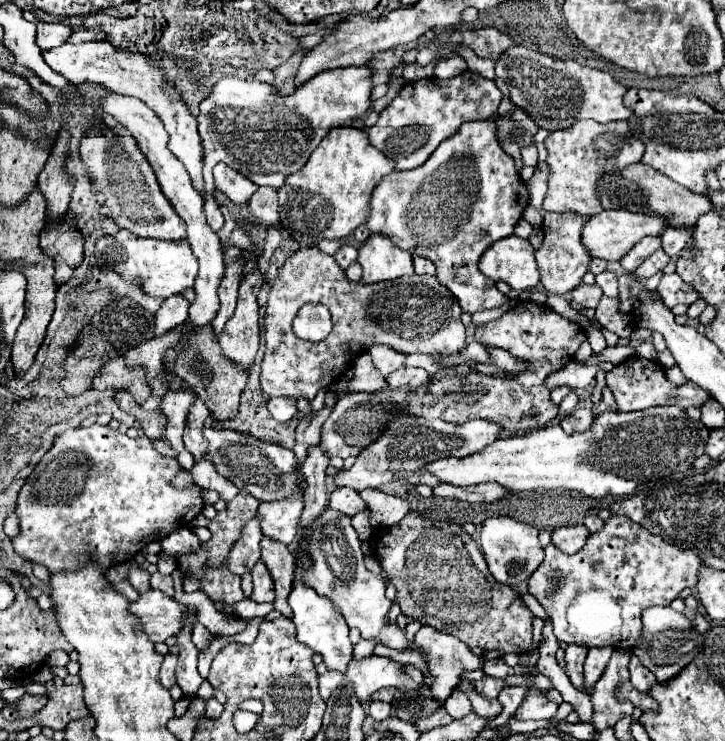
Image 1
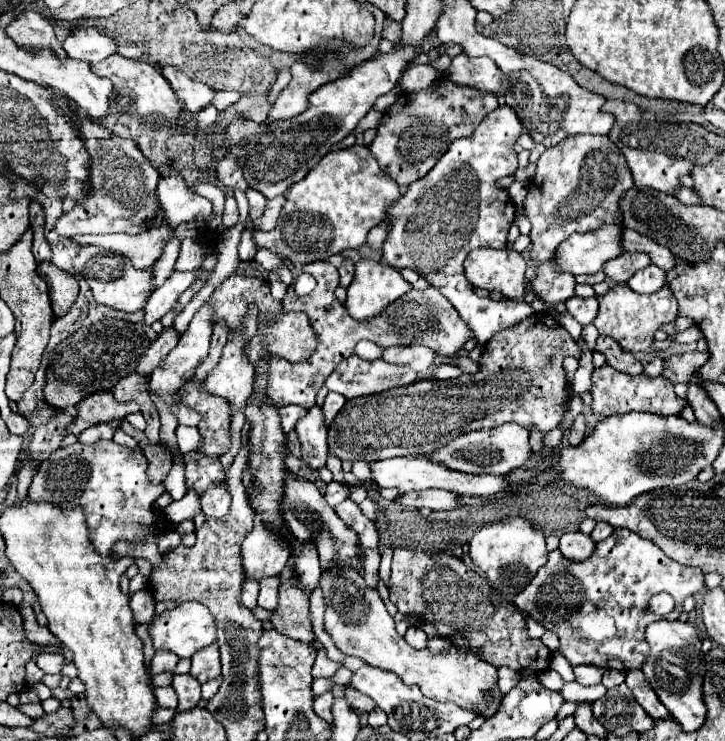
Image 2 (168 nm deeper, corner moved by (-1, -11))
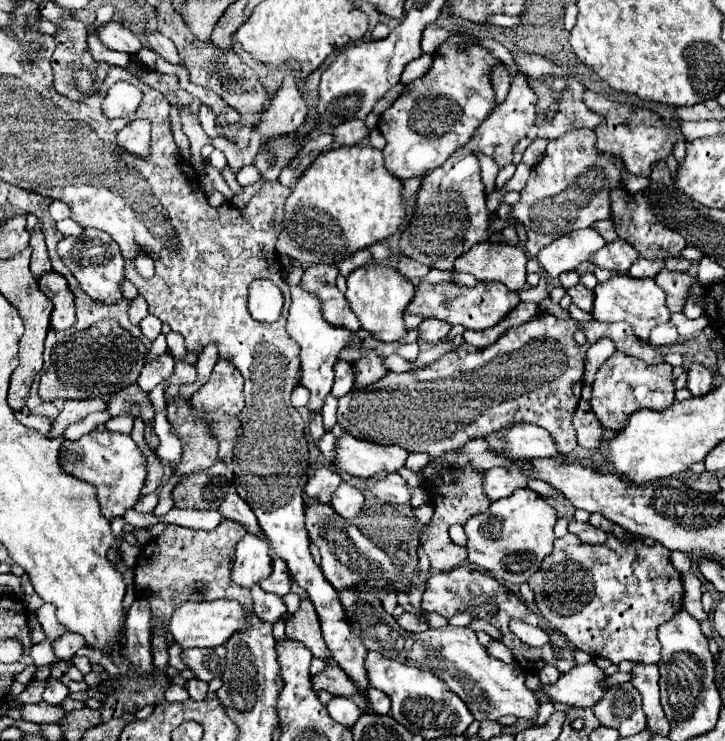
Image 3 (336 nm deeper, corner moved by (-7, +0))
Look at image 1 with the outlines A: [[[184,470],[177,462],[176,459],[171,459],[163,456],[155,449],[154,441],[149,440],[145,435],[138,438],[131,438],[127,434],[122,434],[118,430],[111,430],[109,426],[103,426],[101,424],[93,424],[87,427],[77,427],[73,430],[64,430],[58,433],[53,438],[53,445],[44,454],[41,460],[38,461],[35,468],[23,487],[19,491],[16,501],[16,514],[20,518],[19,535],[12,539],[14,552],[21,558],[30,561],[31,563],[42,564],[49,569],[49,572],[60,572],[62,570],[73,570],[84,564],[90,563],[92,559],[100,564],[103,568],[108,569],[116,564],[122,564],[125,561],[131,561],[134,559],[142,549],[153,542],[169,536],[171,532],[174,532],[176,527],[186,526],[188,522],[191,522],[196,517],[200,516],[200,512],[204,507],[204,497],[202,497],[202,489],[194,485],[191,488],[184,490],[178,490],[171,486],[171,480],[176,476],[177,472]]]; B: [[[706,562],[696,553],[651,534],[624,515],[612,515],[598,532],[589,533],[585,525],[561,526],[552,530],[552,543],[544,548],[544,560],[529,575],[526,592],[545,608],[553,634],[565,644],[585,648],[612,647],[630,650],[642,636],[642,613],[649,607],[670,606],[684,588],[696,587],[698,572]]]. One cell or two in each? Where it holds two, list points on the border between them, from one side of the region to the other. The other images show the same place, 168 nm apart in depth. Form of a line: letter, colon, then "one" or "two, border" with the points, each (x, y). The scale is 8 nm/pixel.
A: one
B: two, border (590, 533), (584, 545), (572, 554), (563, 552), (551, 543)

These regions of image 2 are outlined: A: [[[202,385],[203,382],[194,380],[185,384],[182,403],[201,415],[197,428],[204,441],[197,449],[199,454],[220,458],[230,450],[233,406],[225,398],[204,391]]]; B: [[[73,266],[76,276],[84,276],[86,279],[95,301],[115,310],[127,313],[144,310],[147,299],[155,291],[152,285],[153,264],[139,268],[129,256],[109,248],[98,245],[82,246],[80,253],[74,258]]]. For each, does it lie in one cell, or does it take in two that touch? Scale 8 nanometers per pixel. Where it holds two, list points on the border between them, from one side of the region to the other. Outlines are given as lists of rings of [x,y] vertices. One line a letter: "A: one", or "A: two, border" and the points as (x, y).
A: one
B: one

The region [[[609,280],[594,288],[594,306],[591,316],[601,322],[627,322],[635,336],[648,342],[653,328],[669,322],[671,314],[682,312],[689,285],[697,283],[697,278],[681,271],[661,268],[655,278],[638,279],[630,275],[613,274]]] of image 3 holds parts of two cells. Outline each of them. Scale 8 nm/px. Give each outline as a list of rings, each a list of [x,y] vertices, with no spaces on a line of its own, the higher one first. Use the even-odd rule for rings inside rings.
[[[661,268],[656,273],[655,280],[657,287],[665,292],[665,303],[671,314],[682,312],[685,297],[688,296],[689,285],[697,283],[697,278],[681,271],[672,271],[668,268]]]
[[[613,274],[609,280],[599,283],[594,288],[594,306],[591,316],[601,322],[627,322],[635,336],[648,342],[653,328],[669,322],[671,312],[665,303],[665,292],[657,287],[652,278],[638,279],[630,275]]]

